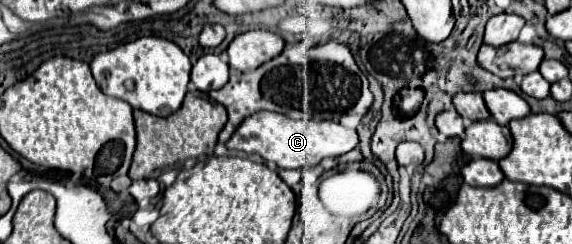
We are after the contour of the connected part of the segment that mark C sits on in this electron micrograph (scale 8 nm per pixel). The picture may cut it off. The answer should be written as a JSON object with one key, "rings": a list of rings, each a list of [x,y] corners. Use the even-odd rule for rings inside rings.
{"rings":[[[259,111],[249,115],[231,139],[225,143],[227,149],[243,153],[259,153],[265,161],[273,161],[279,169],[305,169],[315,167],[325,157],[339,157],[357,147],[357,131],[343,127],[335,121],[305,121],[291,119],[273,111]]]}

